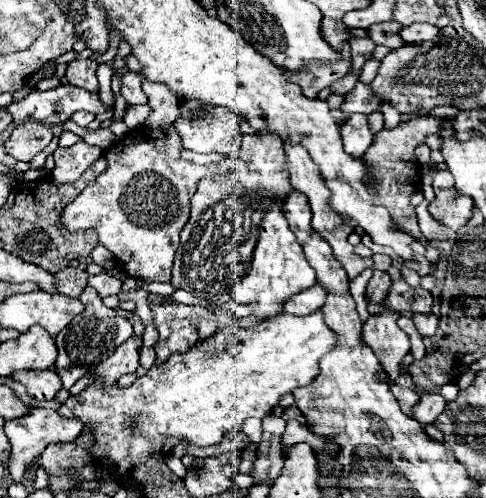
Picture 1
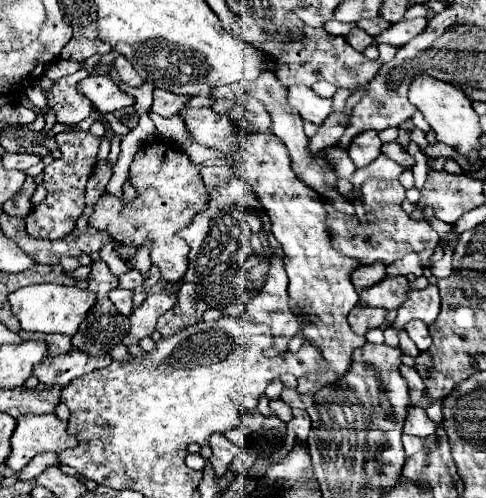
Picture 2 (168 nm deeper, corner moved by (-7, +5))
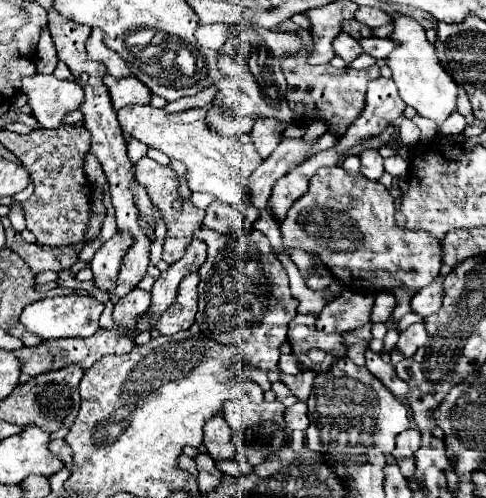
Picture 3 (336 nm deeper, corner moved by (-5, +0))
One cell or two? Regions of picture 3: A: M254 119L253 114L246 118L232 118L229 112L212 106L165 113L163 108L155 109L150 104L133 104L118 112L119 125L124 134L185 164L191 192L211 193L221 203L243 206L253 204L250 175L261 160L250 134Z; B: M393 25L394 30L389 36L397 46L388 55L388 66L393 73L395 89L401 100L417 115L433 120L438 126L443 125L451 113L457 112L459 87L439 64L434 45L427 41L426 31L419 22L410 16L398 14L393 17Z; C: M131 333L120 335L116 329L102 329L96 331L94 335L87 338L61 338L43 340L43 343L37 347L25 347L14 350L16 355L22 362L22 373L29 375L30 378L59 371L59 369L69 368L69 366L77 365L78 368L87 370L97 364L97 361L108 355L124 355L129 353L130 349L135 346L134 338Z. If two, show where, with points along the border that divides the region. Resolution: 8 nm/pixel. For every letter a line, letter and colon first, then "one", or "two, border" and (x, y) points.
A: two, border (207, 109), (205, 114), (206, 121), (221, 135), (249, 133)
B: one
C: one

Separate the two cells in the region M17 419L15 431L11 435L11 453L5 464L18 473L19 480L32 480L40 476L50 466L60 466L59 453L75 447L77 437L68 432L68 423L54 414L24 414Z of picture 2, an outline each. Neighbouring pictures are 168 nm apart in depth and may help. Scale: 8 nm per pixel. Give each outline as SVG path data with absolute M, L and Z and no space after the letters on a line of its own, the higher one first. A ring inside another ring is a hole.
M24 414L17 419L15 431L11 435L11 453L7 456L5 464L15 470L16 473L23 471L35 456L42 452L61 453L75 447L77 437L68 432L68 423L59 420L54 414Z
M42 452L42 454L35 456L35 459L23 471L18 472L18 479L32 480L36 476L40 476L50 466L60 465L59 453Z

